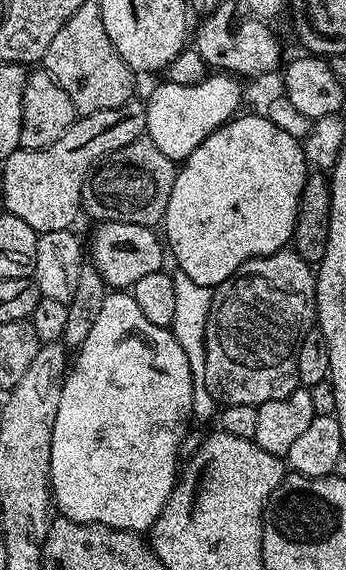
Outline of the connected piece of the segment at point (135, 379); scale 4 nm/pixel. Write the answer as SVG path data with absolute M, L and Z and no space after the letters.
M123 289L105 295L93 329L75 356L61 389L57 421L53 421L54 506L62 518L78 523L150 532L169 501L181 467L179 446L187 419L192 418L189 361L171 330L152 325Z

